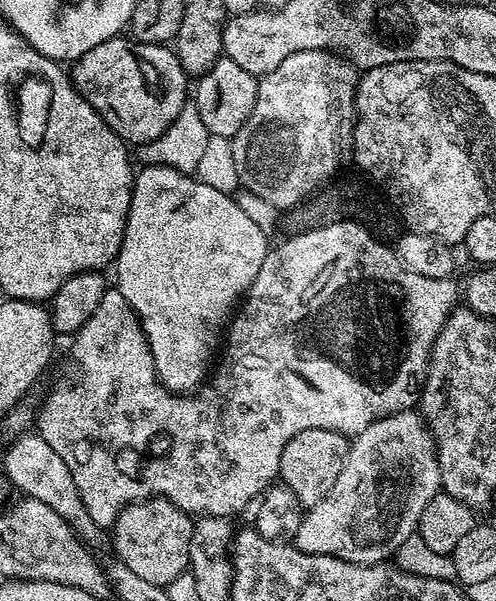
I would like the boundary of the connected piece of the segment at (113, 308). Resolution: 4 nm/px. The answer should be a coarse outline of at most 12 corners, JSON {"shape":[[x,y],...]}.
{"shape":[[357,222],[267,249],[197,392],[106,289],[36,430],[96,525],[230,518],[419,401],[460,298]]}

